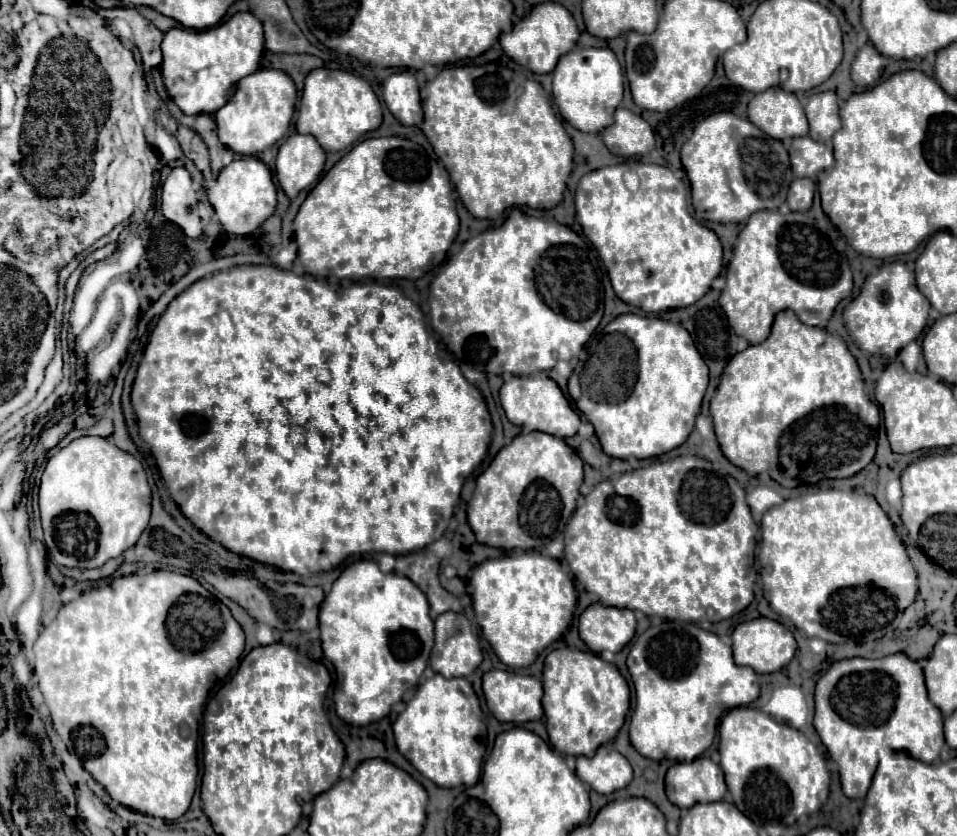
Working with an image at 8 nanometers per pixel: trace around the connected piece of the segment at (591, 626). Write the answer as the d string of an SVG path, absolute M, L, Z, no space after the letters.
M593 603L579 617L579 635L593 653L619 653L633 639L635 625L631 609Z

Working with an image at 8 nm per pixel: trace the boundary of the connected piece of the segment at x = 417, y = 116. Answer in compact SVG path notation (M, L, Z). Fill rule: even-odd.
M409 71L391 75L383 85L383 99L401 125L421 125L423 109L417 79Z

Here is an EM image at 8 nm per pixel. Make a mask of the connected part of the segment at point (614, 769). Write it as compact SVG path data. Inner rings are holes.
M607 743L601 745L593 757L577 757L577 777L589 783L593 791L609 795L633 779L633 769L629 761Z

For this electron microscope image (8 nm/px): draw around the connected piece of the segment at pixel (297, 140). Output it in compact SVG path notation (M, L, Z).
M291 135L277 155L277 181L289 199L317 183L325 167L325 151L313 135Z

